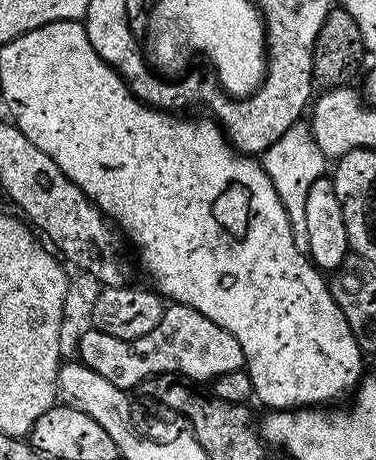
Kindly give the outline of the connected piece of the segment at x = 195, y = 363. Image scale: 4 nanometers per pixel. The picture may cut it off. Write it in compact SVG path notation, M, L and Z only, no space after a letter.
M182 303L166 306L159 325L155 325L155 329L151 329L151 333L146 333L144 337L138 339L116 339L111 337L111 333L92 329L83 334L79 341L77 354L80 362L84 363L87 369L99 373L99 377L111 381L111 385L115 385L120 391L126 393L132 392L132 387L139 386L141 382L142 386L154 375L180 375L189 381L197 381L193 379L212 381L218 379L223 373L240 371L245 366L243 349L239 345L239 341L235 341L235 337L231 337L231 333L227 333L227 329L215 325L215 321L211 321L211 317L203 317L203 313L190 307L184 307Z

